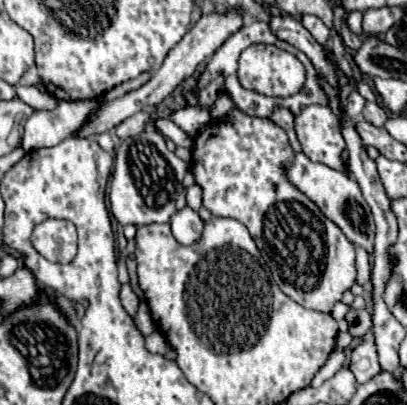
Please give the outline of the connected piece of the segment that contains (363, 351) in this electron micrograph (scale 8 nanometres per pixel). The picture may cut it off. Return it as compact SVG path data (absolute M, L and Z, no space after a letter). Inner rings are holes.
M372 336L364 338L364 340L352 350L350 370L354 372L358 384L368 382L372 376L376 376L376 374L382 372L382 368L380 368L380 364L378 364L376 344L374 344L374 338L372 338ZM352 360L354 360L354 362L352 362Z

